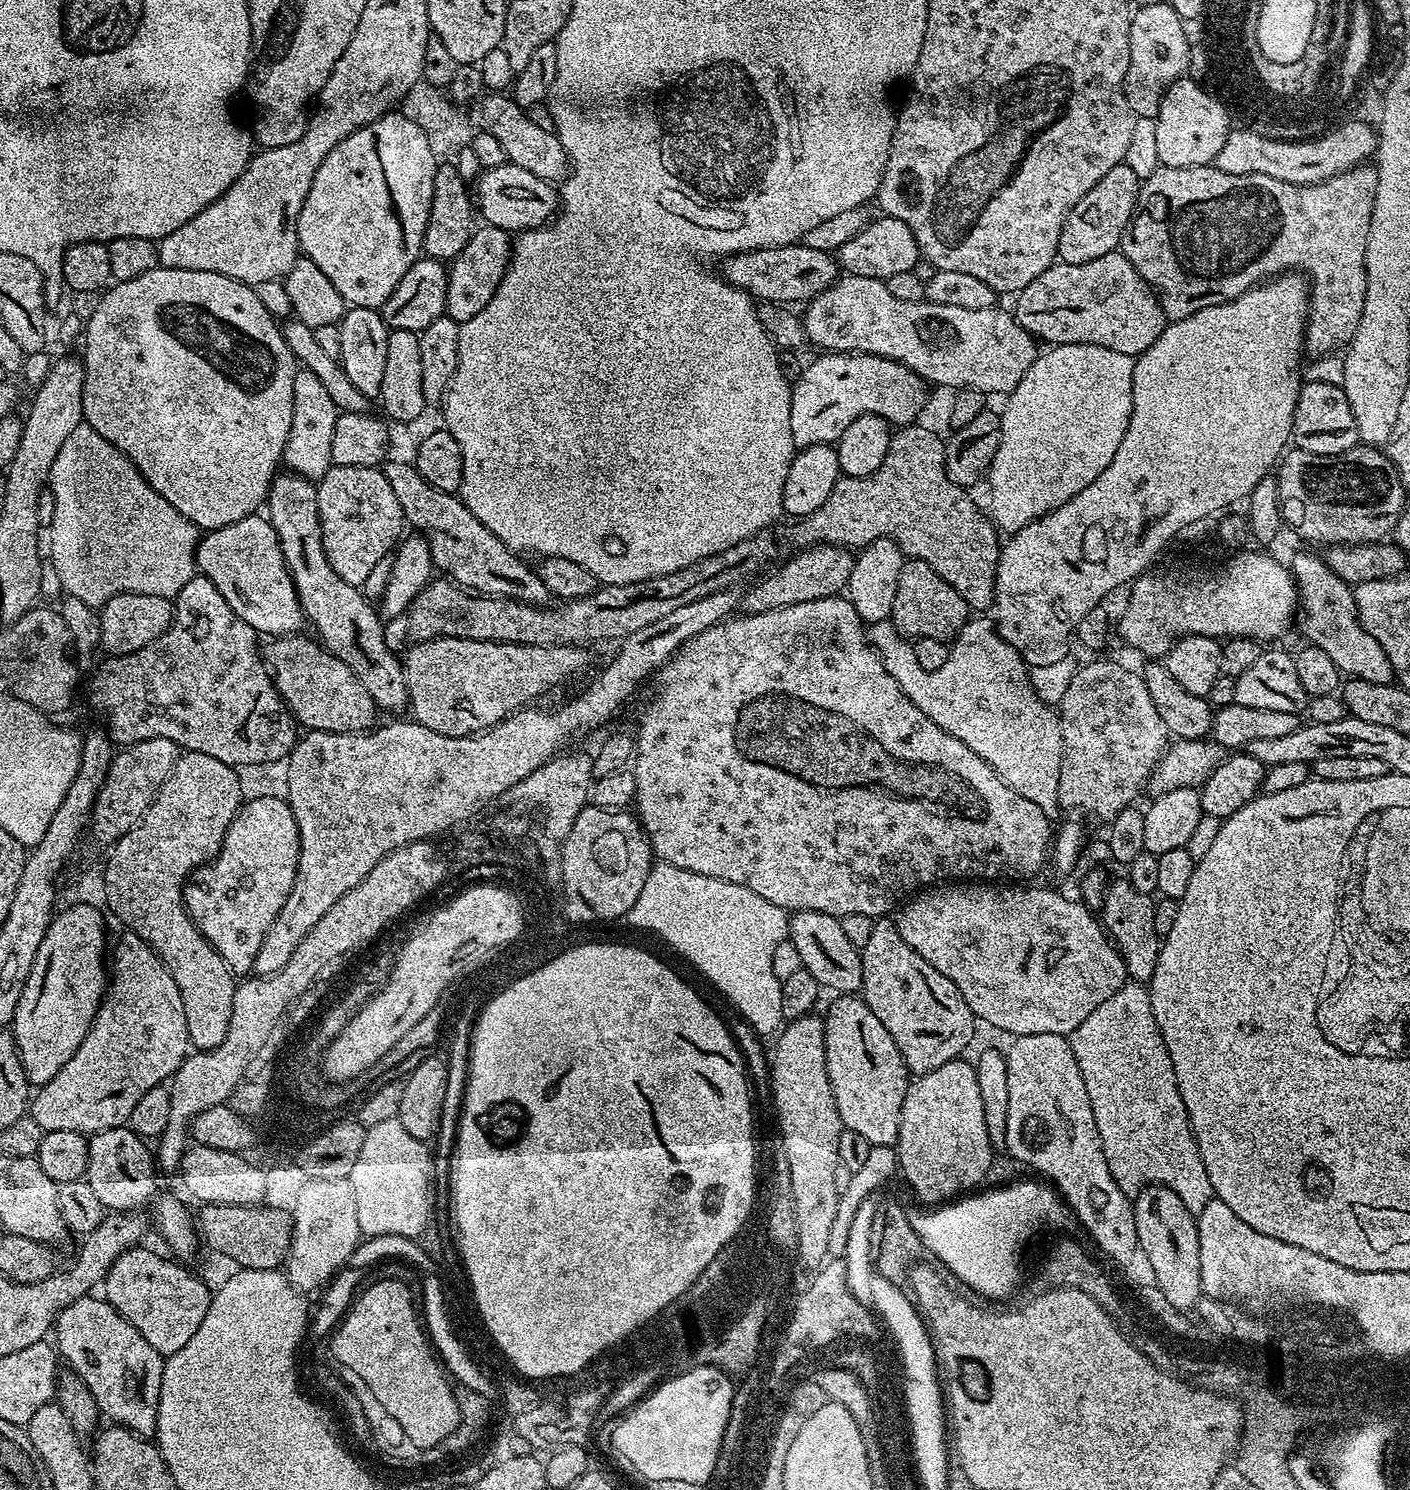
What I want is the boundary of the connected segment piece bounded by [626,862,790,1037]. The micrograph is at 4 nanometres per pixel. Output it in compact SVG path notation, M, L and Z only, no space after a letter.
M663 862L653 863L646 878L646 886L642 886L638 902L634 902L626 917L627 923L661 936L678 955L685 956L740 1011L741 1018L758 1035L769 1037L779 1033L785 1023L781 980L774 978L770 957L774 955L774 946L788 939L789 919L785 909L774 906L774 902L766 902L766 898L754 894L754 890L746 886L734 886L734 882L706 878L706 874L694 874L690 870Z

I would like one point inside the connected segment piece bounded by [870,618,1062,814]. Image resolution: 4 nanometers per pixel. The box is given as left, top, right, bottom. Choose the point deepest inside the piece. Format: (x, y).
(983, 695)

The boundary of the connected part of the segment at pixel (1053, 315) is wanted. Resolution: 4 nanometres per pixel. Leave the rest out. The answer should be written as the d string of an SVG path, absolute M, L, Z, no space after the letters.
M1117 250L1081 264L1052 264L1015 297L1018 323L1045 345L1106 346L1133 358L1140 356L1163 334L1166 317L1160 297Z

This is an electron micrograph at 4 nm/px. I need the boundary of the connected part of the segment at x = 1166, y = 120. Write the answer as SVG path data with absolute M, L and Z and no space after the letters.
M1178 78L1166 90L1162 98L1162 106L1154 117L1156 124L1156 156L1165 168L1197 168L1203 164L1211 165L1216 159L1218 150L1222 150L1222 142L1226 142L1230 131L1229 109L1220 96L1213 94L1191 78Z

